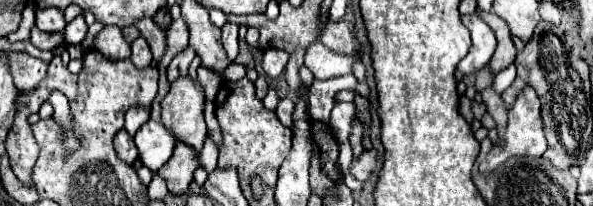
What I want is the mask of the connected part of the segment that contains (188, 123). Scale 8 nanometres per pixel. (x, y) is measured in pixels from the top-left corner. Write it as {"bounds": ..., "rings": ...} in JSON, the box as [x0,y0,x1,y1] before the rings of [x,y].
{"bounds":[162,75,206,155],"rings":[[[188,75],[174,81],[162,99],[162,123],[174,133],[176,141],[190,145],[198,155],[206,137],[204,123],[204,89]]]}

